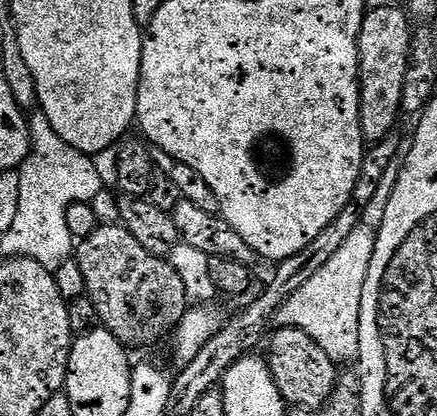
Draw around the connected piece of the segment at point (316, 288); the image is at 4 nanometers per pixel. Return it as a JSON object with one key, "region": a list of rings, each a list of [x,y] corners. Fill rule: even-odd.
{"region":[[[362,226],[355,229],[336,256],[330,258],[305,286],[301,286],[281,306],[277,317],[282,327],[296,328],[309,334],[309,338],[313,338],[313,342],[317,342],[317,346],[321,346],[321,350],[325,350],[325,354],[329,354],[329,358],[339,366],[350,365],[347,364],[350,360],[352,363],[359,358],[361,298],[365,290],[365,278],[373,262],[376,237],[376,233],[367,228]]]}

